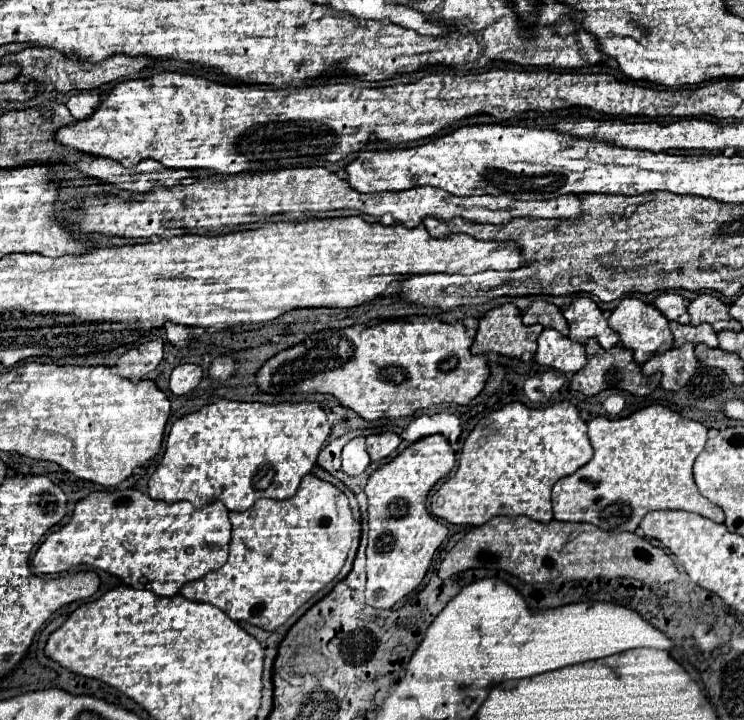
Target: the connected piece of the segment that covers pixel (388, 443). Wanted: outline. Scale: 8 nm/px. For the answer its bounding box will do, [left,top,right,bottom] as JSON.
[366,432,402,462]

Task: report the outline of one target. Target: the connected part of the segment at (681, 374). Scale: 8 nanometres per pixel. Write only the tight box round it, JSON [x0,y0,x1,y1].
[642,344,698,390]

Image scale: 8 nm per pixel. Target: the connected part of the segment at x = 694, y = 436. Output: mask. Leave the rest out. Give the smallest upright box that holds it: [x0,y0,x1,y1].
[554,404,724,532]

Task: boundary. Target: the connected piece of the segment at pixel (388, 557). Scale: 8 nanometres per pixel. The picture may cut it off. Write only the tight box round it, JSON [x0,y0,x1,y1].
[364,434,456,608]

